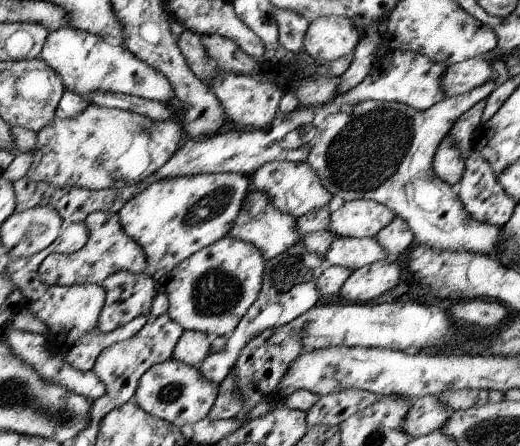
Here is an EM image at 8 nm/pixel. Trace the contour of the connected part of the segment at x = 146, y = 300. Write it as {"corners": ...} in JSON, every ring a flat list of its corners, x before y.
{"corners":[[129,271,109,275,101,286,106,292,105,306,98,318,101,332,111,332,141,314,151,315,156,287,160,287,147,273]]}

